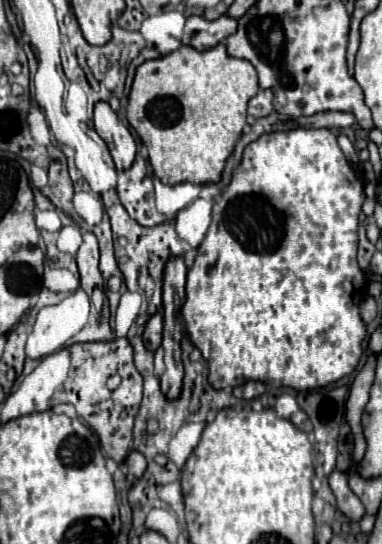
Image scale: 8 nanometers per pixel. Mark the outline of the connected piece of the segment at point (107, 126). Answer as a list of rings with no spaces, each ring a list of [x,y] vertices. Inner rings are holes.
[[[97,102],[93,110],[93,122],[97,134],[107,142],[113,162],[119,170],[127,170],[135,160],[135,140],[131,132],[119,122],[117,114],[107,102]]]

